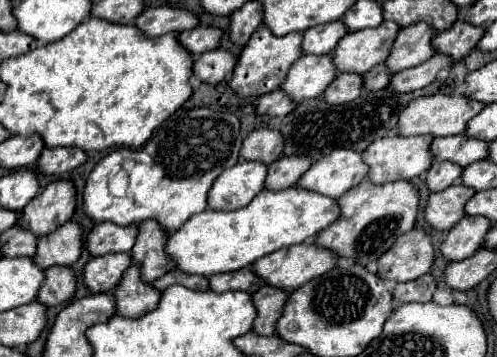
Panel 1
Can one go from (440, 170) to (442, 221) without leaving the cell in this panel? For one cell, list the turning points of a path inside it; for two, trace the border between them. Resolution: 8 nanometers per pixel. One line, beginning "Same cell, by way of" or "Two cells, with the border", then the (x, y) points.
Two cells, with the border (432, 194), (440, 193), (441, 191), (447, 189), (447, 187), (451, 187), (451, 185), (454, 185), (455, 183)

